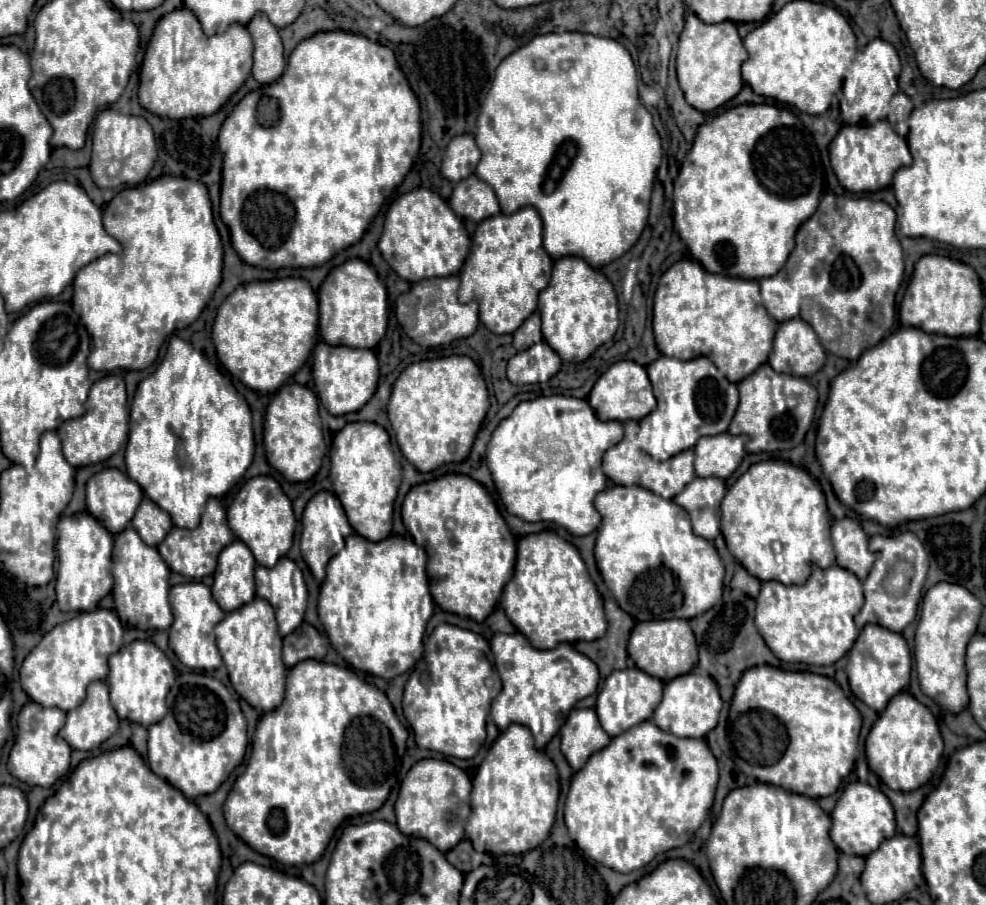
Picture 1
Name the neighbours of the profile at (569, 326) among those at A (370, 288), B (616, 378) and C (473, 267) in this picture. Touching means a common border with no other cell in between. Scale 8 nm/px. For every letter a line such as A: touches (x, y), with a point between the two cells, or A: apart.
A: apart
B: apart
C: touches (546, 286)

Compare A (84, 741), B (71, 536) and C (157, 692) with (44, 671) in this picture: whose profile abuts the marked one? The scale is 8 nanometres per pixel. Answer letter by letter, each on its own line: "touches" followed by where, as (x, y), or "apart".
A: touches (86, 693)
B: touches (87, 611)
C: touches (107, 661)

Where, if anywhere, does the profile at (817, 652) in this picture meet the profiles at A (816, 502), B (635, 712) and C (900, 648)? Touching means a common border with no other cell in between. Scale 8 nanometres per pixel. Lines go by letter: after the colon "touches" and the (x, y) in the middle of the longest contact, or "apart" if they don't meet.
A: touches (798, 584)
B: apart
C: touches (853, 643)

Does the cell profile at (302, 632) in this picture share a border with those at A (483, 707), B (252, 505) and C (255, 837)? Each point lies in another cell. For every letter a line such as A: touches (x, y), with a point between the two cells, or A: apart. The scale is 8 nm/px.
A: apart
B: apart
C: touches (306, 660)

